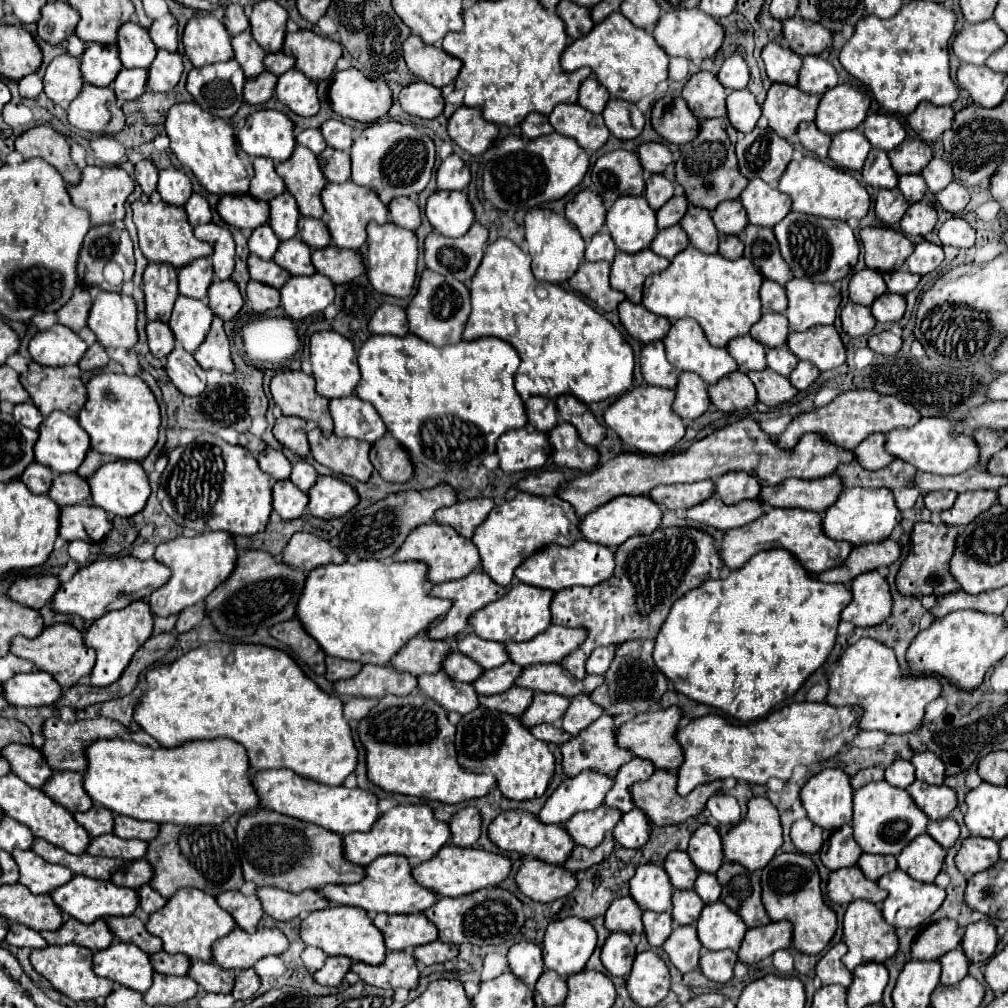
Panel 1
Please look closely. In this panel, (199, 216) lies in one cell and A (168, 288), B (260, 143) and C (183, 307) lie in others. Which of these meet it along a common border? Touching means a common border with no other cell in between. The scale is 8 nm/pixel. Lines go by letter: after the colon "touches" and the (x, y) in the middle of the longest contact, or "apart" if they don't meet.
A: apart
B: apart
C: apart

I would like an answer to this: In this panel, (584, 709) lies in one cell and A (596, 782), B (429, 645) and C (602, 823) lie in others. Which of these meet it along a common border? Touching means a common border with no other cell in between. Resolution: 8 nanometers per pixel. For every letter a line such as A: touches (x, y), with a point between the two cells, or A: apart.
A: apart
B: apart
C: apart

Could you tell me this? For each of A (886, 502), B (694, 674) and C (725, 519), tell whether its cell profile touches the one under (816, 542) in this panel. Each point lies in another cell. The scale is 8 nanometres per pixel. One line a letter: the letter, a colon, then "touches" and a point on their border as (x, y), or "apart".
A: touches (831, 537)
B: touches (773, 549)
C: touches (747, 523)

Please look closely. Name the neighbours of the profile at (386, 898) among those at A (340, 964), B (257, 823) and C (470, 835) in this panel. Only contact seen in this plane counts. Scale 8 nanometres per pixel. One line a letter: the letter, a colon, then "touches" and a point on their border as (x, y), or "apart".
A: apart
B: touches (346, 883)
C: apart

